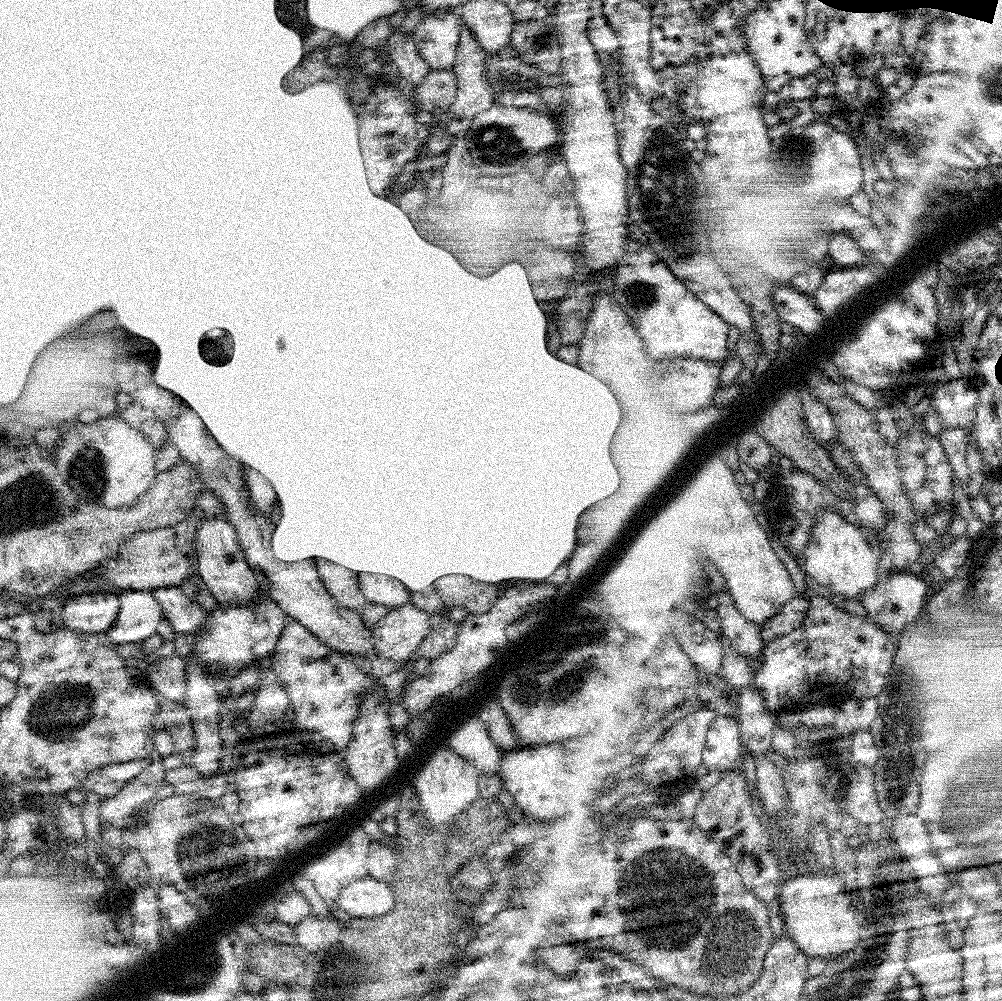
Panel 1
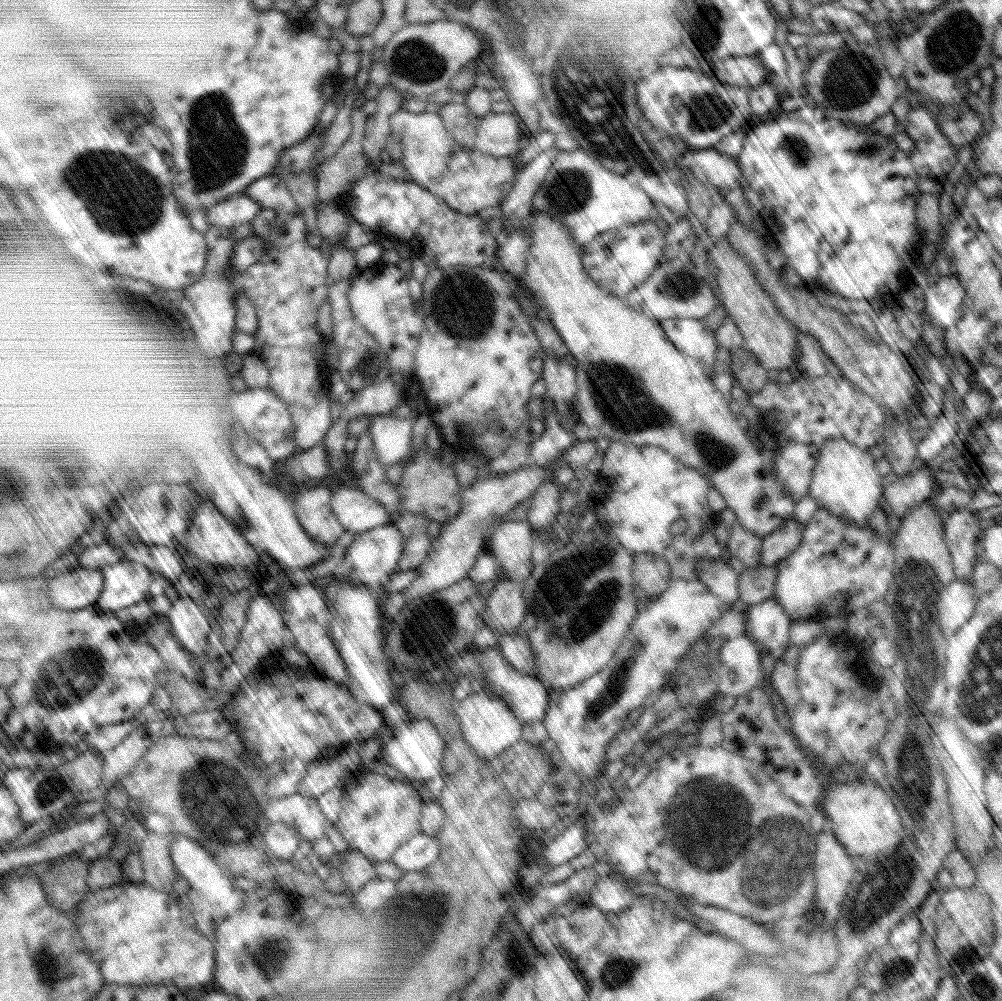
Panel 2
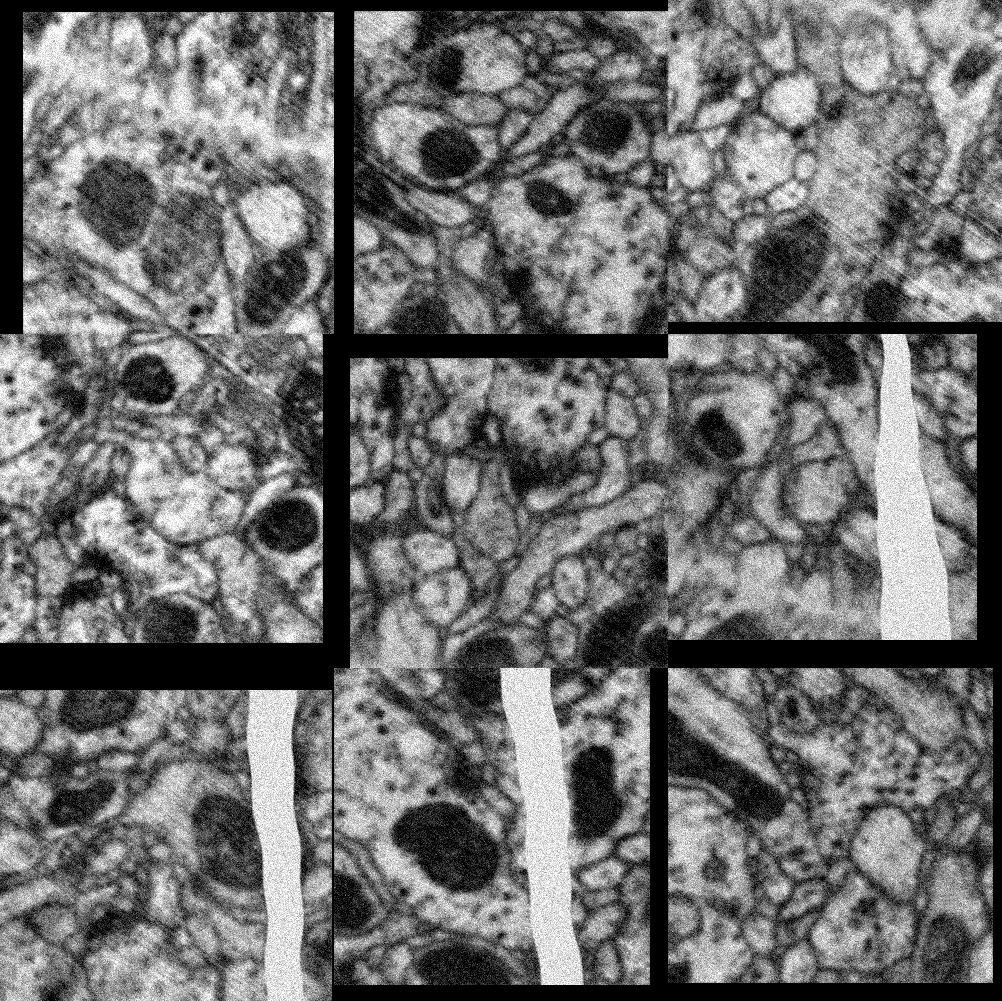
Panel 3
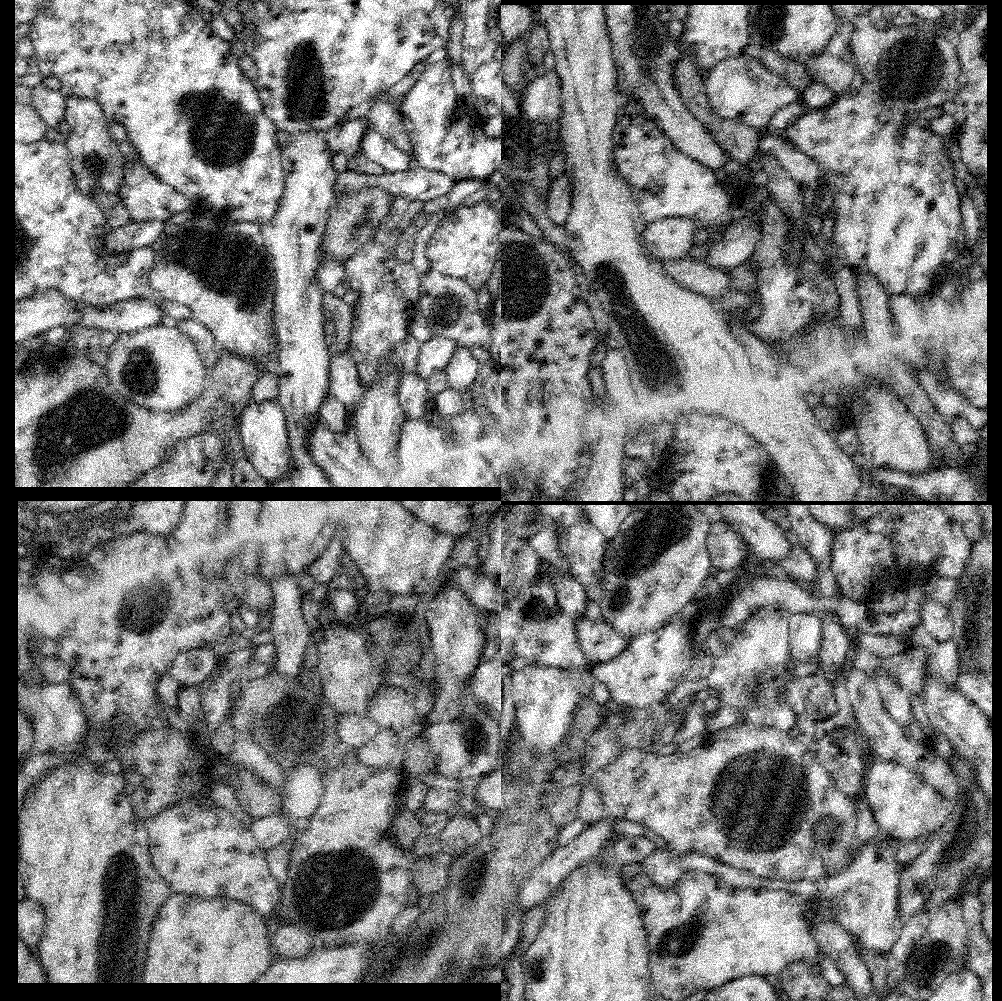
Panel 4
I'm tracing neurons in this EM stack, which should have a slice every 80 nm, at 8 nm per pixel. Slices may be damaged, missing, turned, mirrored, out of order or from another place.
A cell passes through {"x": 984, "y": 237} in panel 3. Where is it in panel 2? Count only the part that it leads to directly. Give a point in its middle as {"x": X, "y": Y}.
{"x": 611, "y": 896}

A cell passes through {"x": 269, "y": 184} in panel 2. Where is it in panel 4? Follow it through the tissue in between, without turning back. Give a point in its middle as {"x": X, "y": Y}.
{"x": 380, "y": 150}

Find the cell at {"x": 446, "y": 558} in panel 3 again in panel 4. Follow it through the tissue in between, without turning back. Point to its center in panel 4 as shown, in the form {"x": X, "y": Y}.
{"x": 422, "y": 445}

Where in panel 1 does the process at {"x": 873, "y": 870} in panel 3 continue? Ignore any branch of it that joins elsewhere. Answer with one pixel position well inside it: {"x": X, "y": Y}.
{"x": 841, "y": 558}

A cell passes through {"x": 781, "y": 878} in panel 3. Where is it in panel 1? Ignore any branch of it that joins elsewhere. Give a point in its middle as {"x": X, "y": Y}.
{"x": 746, "y": 638}

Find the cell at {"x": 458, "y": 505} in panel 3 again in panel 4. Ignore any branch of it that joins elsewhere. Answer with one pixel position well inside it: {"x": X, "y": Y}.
{"x": 462, "y": 370}

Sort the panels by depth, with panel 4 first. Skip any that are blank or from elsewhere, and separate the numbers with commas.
4, 1, 2, 3

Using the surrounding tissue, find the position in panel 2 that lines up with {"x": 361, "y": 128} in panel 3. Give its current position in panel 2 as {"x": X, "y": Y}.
{"x": 623, "y": 89}

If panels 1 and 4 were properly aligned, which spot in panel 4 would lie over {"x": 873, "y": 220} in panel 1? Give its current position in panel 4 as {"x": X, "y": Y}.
{"x": 846, "y": 58}

